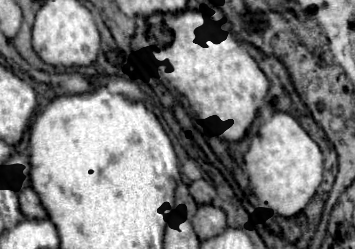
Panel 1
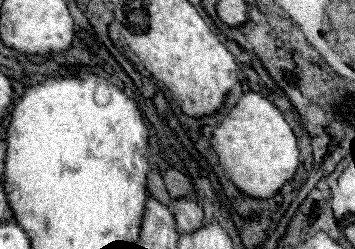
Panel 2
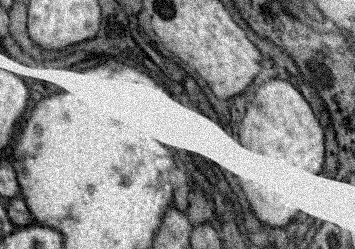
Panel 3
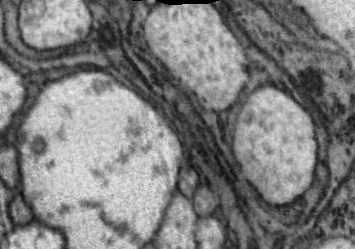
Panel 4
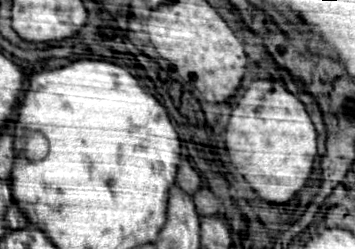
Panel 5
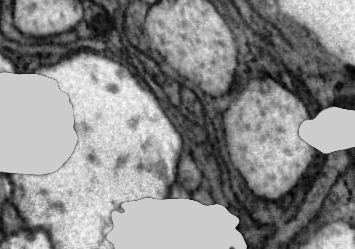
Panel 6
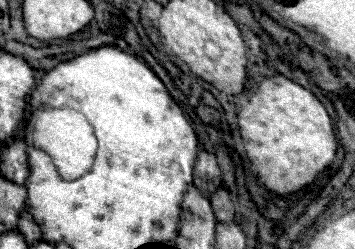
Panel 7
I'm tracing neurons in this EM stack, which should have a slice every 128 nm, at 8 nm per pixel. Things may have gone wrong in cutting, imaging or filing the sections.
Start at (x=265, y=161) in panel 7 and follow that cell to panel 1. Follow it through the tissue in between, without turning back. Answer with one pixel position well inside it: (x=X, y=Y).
(x=285, y=168)

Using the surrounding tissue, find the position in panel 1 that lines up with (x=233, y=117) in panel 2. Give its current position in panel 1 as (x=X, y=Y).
(x=256, y=130)

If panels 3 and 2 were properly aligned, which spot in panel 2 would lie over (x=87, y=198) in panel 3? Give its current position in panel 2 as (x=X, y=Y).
(x=64, y=182)

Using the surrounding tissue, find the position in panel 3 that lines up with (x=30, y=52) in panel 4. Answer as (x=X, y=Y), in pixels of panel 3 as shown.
(x=33, y=44)

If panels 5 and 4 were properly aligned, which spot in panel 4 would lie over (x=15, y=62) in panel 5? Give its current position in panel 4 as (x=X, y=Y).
(x=16, y=65)

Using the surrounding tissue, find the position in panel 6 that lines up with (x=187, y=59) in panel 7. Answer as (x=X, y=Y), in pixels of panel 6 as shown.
(x=171, y=55)

